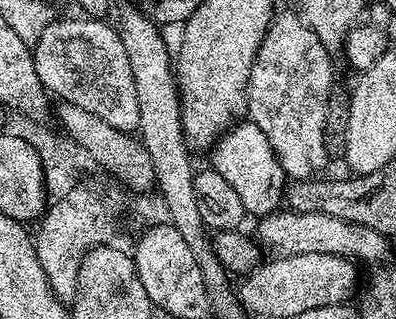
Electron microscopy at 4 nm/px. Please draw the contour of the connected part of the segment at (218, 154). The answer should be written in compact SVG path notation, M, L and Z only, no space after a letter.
M242 120L226 130L212 147L212 154L212 169L217 170L219 176L223 176L223 180L227 180L227 184L231 184L231 188L235 188L235 192L239 192L239 200L243 200L246 215L262 216L273 212L282 205L282 194L287 181L286 172L281 166L281 159L271 148L267 136L263 136L263 132L253 121Z

